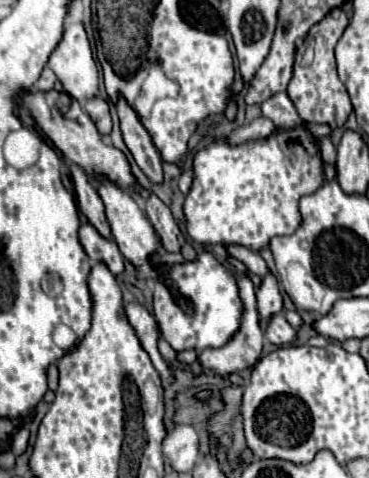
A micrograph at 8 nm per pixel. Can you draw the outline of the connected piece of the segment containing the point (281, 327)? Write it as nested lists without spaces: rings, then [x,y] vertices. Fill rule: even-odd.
[[[275,314],[271,322],[265,328],[265,336],[275,344],[275,346],[285,346],[297,340],[297,330],[285,320],[283,314]]]

